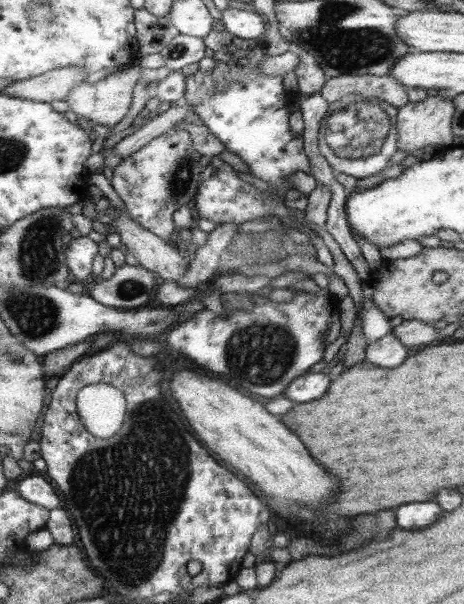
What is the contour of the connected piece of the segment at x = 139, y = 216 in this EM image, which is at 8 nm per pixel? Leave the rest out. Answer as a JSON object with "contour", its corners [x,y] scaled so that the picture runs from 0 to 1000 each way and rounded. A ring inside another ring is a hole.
{"contour":[[[362,215],[330,233],[274,260],[244,283],[239,306],[269,334],[276,354],[293,368],[351,397],[366,397],[381,379],[373,351],[392,339],[418,343],[425,315],[433,305],[429,253],[412,243],[412,227],[399,217]]]}

